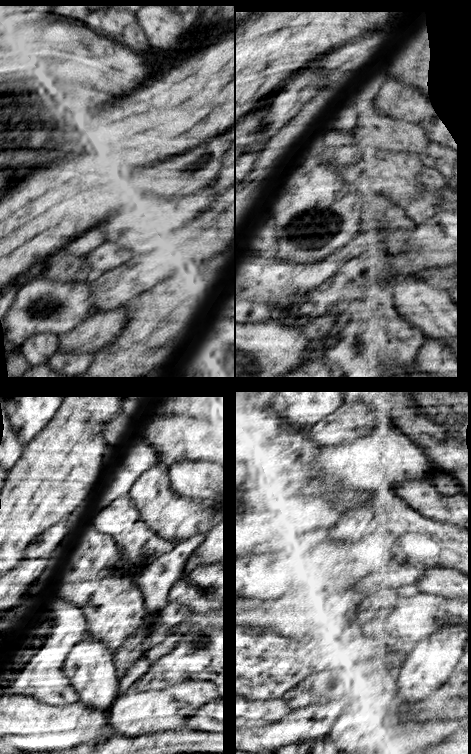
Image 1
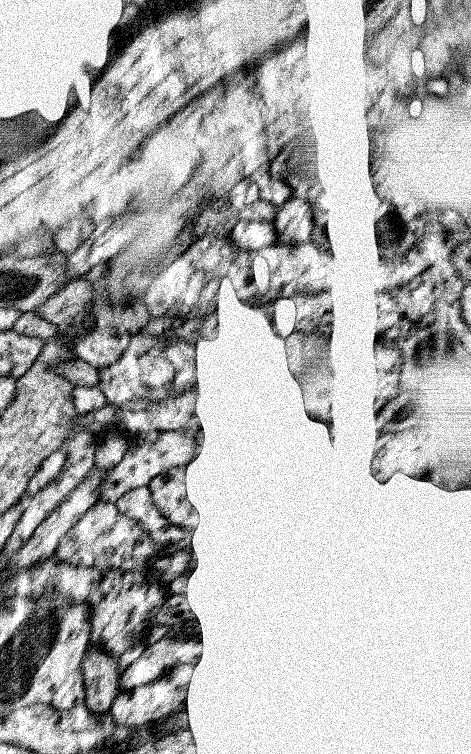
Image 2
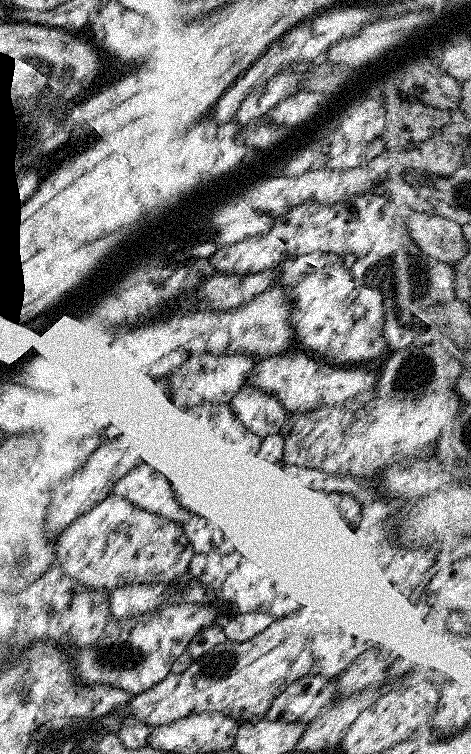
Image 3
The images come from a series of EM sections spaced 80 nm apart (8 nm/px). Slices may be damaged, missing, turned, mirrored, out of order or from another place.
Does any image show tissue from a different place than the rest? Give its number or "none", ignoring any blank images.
none

